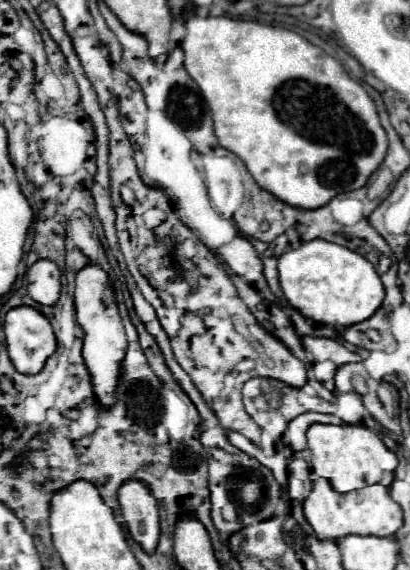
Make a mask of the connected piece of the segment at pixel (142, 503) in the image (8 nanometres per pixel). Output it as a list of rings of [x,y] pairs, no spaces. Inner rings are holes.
[[[129,480],[119,488],[121,514],[131,538],[147,552],[155,552],[159,542],[159,504],[149,488],[137,480]]]

